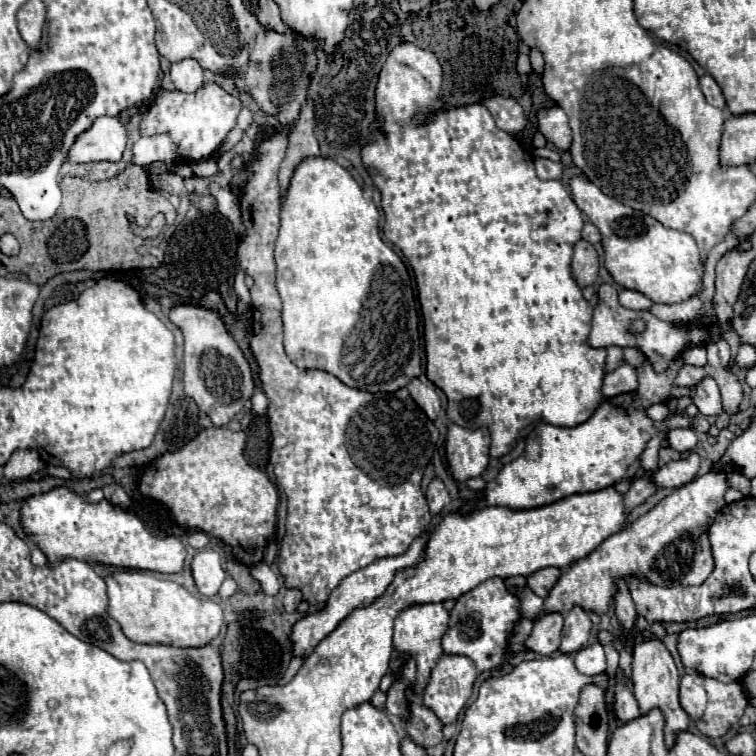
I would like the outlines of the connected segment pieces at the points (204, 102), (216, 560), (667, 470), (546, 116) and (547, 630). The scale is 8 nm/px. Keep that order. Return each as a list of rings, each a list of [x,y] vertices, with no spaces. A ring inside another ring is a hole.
[[[204,83],[194,93],[160,89],[152,105],[140,119],[138,129],[140,135],[168,135],[176,145],[180,145],[180,159],[186,159],[186,163],[190,163],[208,159],[222,145],[224,137],[234,129],[240,109],[242,103],[238,95],[224,91],[218,83]]]
[[[202,549],[194,555],[190,567],[192,567],[192,577],[198,593],[204,597],[216,595],[226,577],[220,555],[214,549]]]
[[[692,451],[688,457],[680,461],[670,461],[668,465],[660,467],[652,475],[652,481],[656,487],[662,487],[662,489],[678,489],[694,479],[698,467],[700,467],[700,457]]]
[[[540,109],[538,111],[538,131],[560,151],[568,151],[572,145],[572,131],[568,117],[562,109]]]
[[[548,613],[546,617],[536,619],[532,635],[526,641],[526,647],[538,655],[550,655],[550,653],[558,651],[562,623],[564,623],[564,619],[560,613]]]

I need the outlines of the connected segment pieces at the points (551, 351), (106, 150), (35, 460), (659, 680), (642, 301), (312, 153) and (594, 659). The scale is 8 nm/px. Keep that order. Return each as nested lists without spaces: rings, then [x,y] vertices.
[[[400,43],[388,55],[378,81],[380,83],[376,89],[376,109],[378,109],[378,117],[384,117],[384,121],[380,125],[374,125],[374,137],[370,145],[362,149],[362,161],[364,161],[364,167],[372,173],[372,179],[382,193],[382,209],[386,213],[384,235],[404,253],[404,257],[414,269],[418,299],[422,305],[422,315],[424,315],[426,375],[436,387],[440,387],[446,393],[448,417],[464,429],[474,431],[474,429],[486,427],[492,437],[490,457],[506,455],[518,443],[518,439],[524,437],[524,431],[530,429],[532,425],[538,425],[540,421],[552,423],[558,427],[576,427],[588,421],[590,415],[604,401],[602,379],[606,375],[604,371],[606,349],[596,349],[588,345],[592,305],[584,299],[582,287],[576,283],[570,269],[572,249],[574,249],[574,243],[580,241],[584,219],[582,219],[580,209],[572,201],[568,189],[560,181],[540,181],[534,173],[534,167],[528,155],[520,149],[514,137],[510,137],[506,131],[496,127],[494,117],[482,103],[456,107],[452,111],[442,111],[442,113],[436,113],[430,123],[424,121],[424,117],[430,111],[436,111],[442,107],[442,99],[438,97],[440,83],[442,83],[442,67],[438,59],[434,57],[434,53],[424,51],[416,47],[414,43]]]
[[[98,117],[92,127],[76,137],[68,151],[68,161],[120,161],[126,149],[126,141],[128,131],[116,117]]]
[[[18,449],[12,453],[8,463],[4,465],[4,479],[24,479],[44,467],[38,451],[34,449]]]
[[[646,639],[642,643],[636,643],[634,651],[632,651],[632,657],[634,657],[634,663],[632,663],[634,697],[638,701],[640,713],[646,715],[650,709],[660,709],[664,713],[664,741],[666,741],[666,747],[672,749],[678,733],[686,731],[688,725],[690,725],[690,717],[678,701],[680,675],[678,675],[676,663],[674,663],[670,651],[666,649],[666,645],[660,639]]]
[[[622,289],[622,291],[618,293],[618,301],[620,301],[622,307],[626,307],[626,309],[636,309],[636,311],[640,311],[640,309],[650,309],[650,307],[652,307],[652,301],[650,301],[646,295],[642,295],[642,293],[638,293],[638,291],[630,291],[630,289]]]
[[[308,103],[292,127],[292,133],[288,137],[288,149],[286,149],[284,161],[280,165],[278,183],[282,189],[282,197],[286,195],[294,169],[300,165],[300,161],[306,157],[318,157],[318,155],[320,155],[320,149],[318,149],[318,141],[314,137],[314,107],[312,107],[312,103]]]
[[[594,643],[592,647],[584,647],[574,655],[574,665],[582,675],[600,675],[606,669],[604,647]]]

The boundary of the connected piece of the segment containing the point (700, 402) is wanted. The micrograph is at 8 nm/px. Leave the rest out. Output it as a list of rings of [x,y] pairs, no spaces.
[[[705,377],[694,389],[694,403],[702,415],[720,415],[724,411],[720,389],[712,377]]]

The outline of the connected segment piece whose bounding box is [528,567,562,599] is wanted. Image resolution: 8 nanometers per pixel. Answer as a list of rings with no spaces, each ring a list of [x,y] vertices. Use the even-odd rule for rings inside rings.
[[[546,567],[546,569],[540,569],[540,571],[536,571],[534,575],[530,575],[528,577],[528,585],[532,587],[532,591],[536,593],[536,595],[540,595],[542,599],[550,593],[550,589],[554,587],[554,583],[558,581],[558,577],[560,577],[560,569],[558,567]]]

